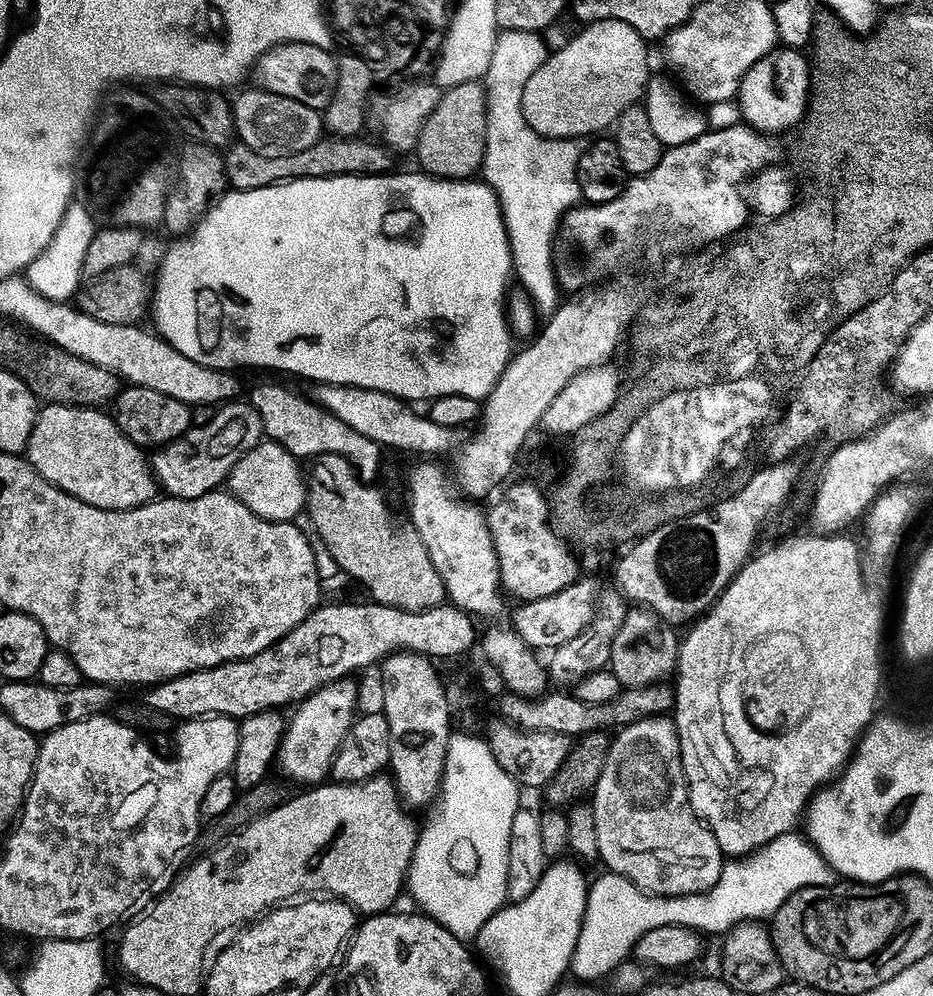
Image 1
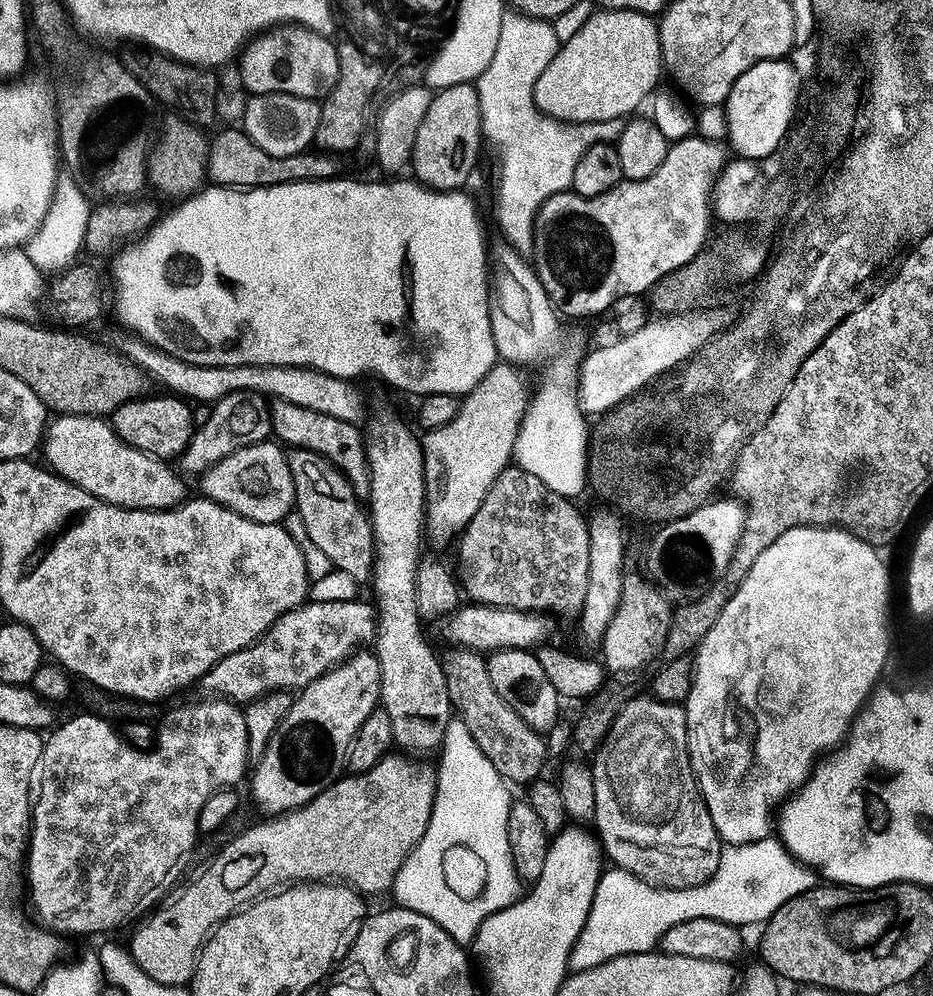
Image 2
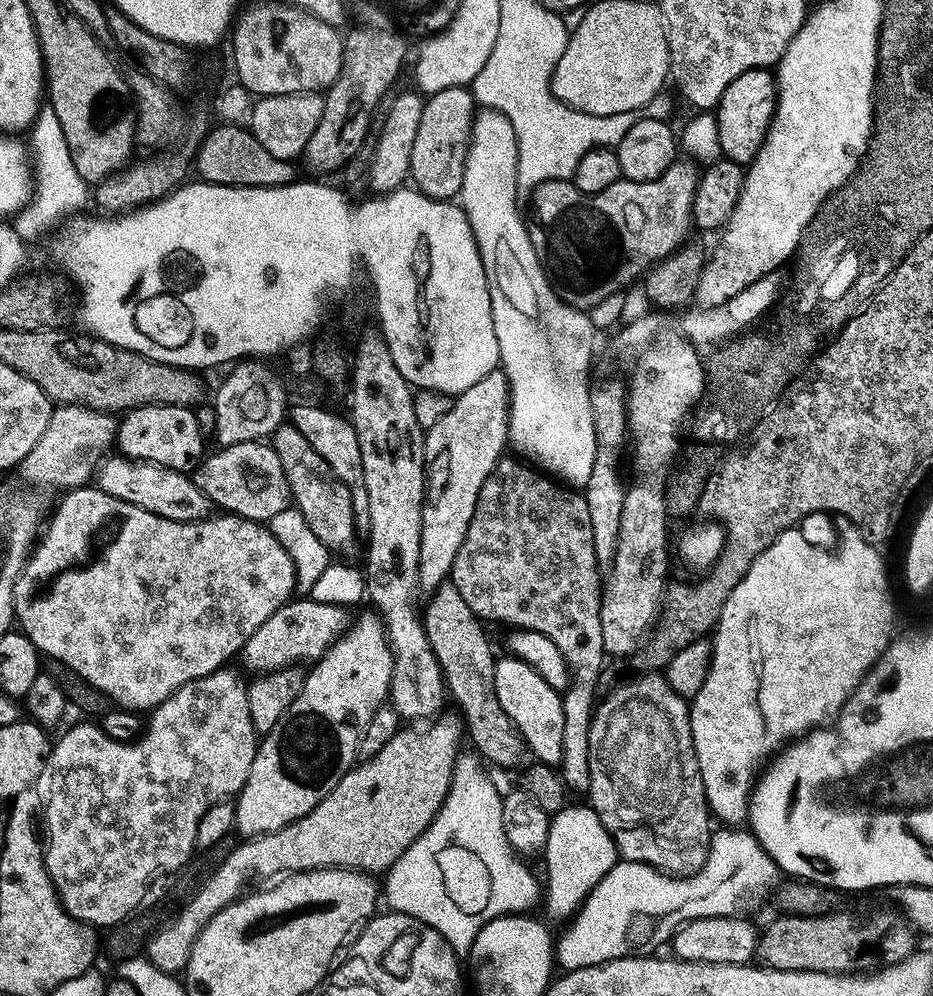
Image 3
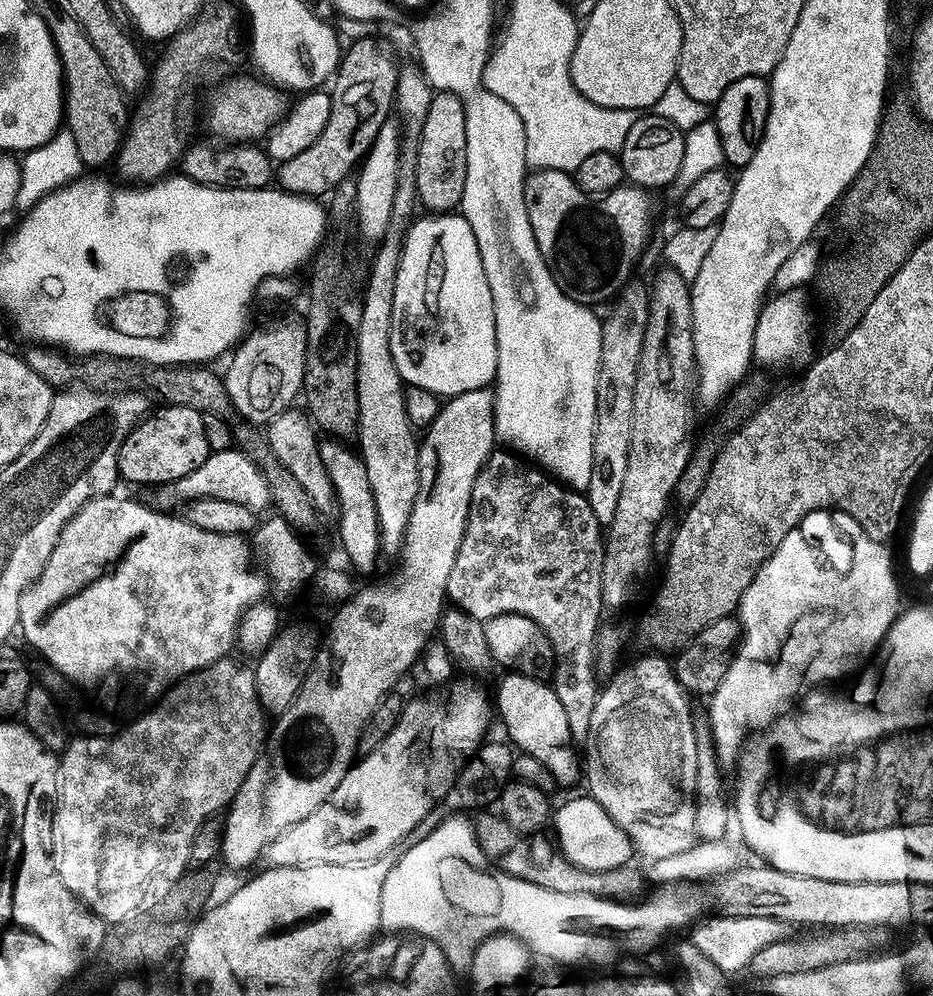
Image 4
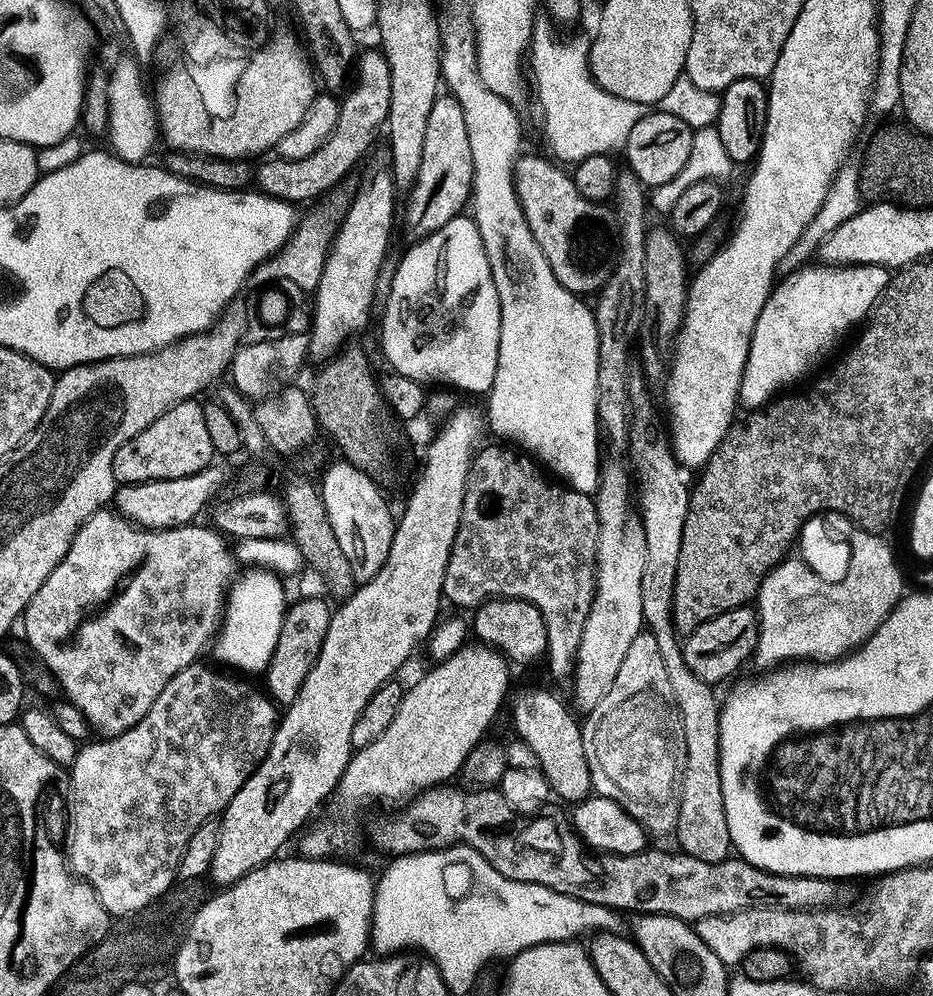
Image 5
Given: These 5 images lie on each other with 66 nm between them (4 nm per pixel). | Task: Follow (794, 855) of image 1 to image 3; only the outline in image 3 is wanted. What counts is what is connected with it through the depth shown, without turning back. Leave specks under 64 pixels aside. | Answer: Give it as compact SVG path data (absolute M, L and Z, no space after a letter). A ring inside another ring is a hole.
M724 826L719 830L713 831L706 862L699 872L690 876L665 874L658 868L651 868L649 864L633 860L621 859L617 862L579 905L576 915L571 917L567 925L569 928L561 936L559 933L554 944L555 963L559 967L561 964L564 972L573 972L623 956L647 956L660 950L663 944L667 945L677 929L688 921L711 916L735 917L744 912L743 908L750 907L752 902L758 901L768 891L769 895L777 887L778 869L764 847L758 843L751 831L737 830L732 826Z

